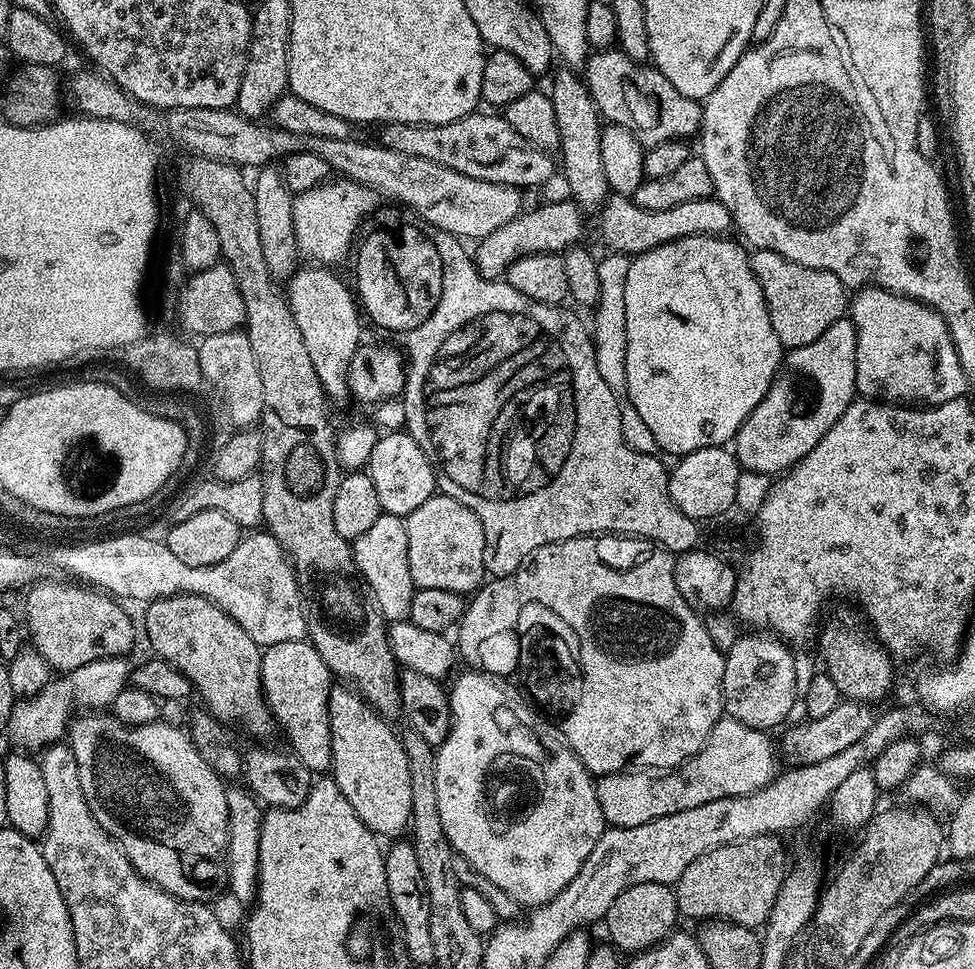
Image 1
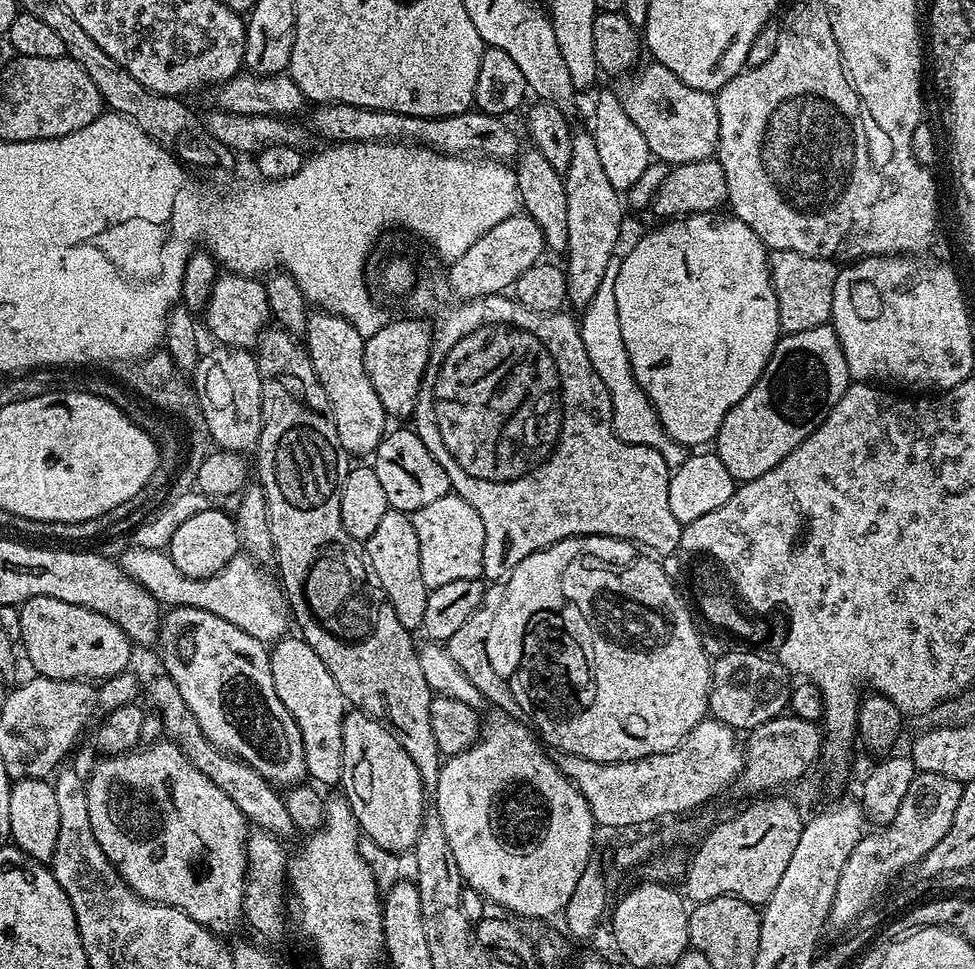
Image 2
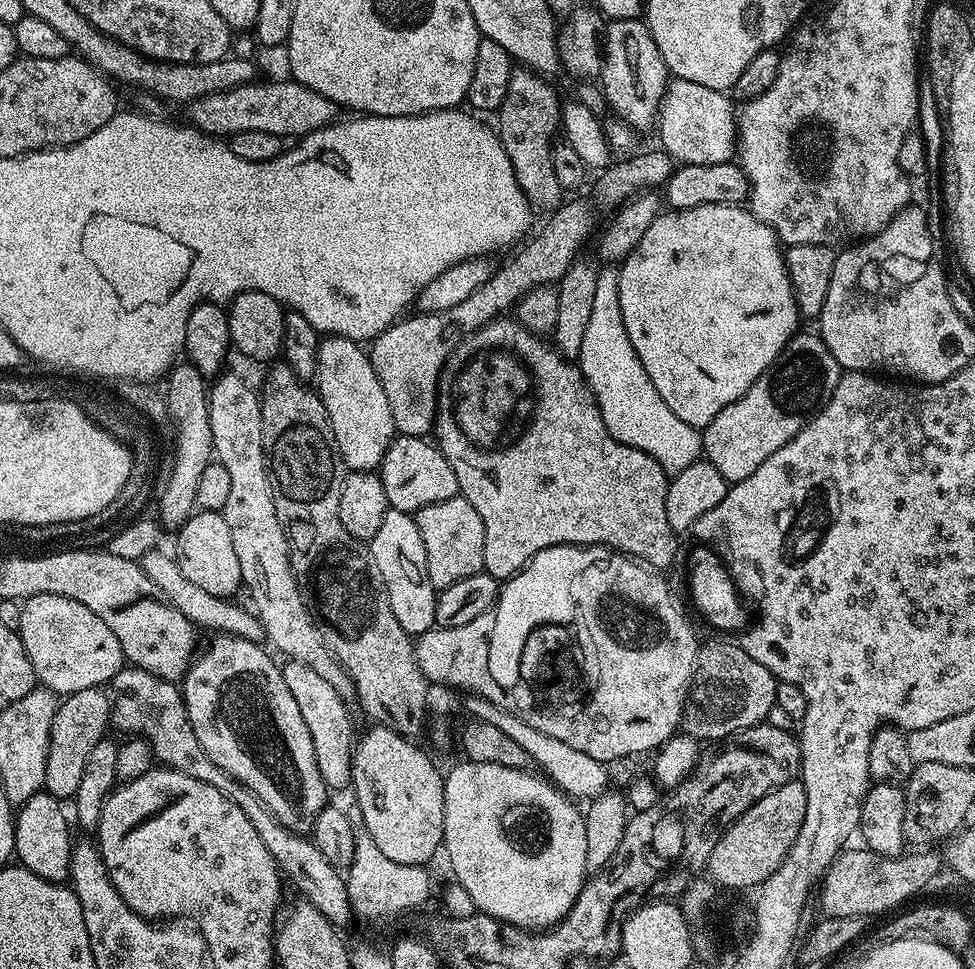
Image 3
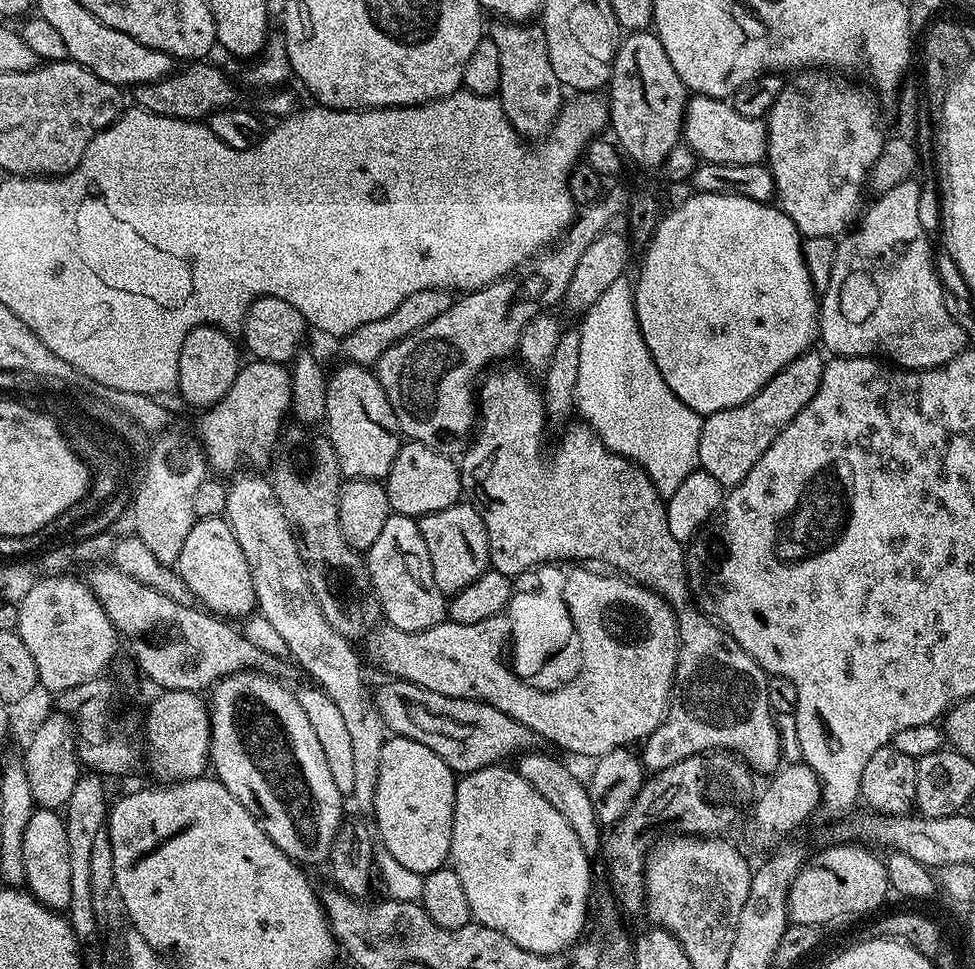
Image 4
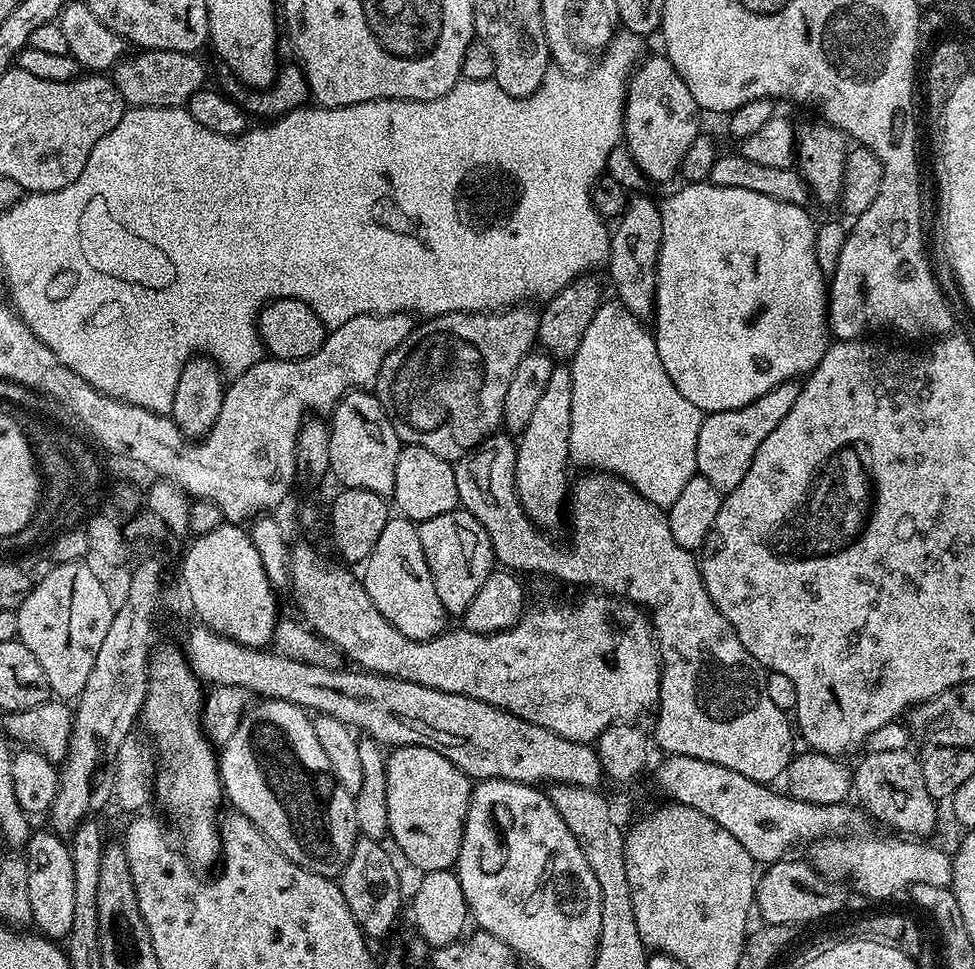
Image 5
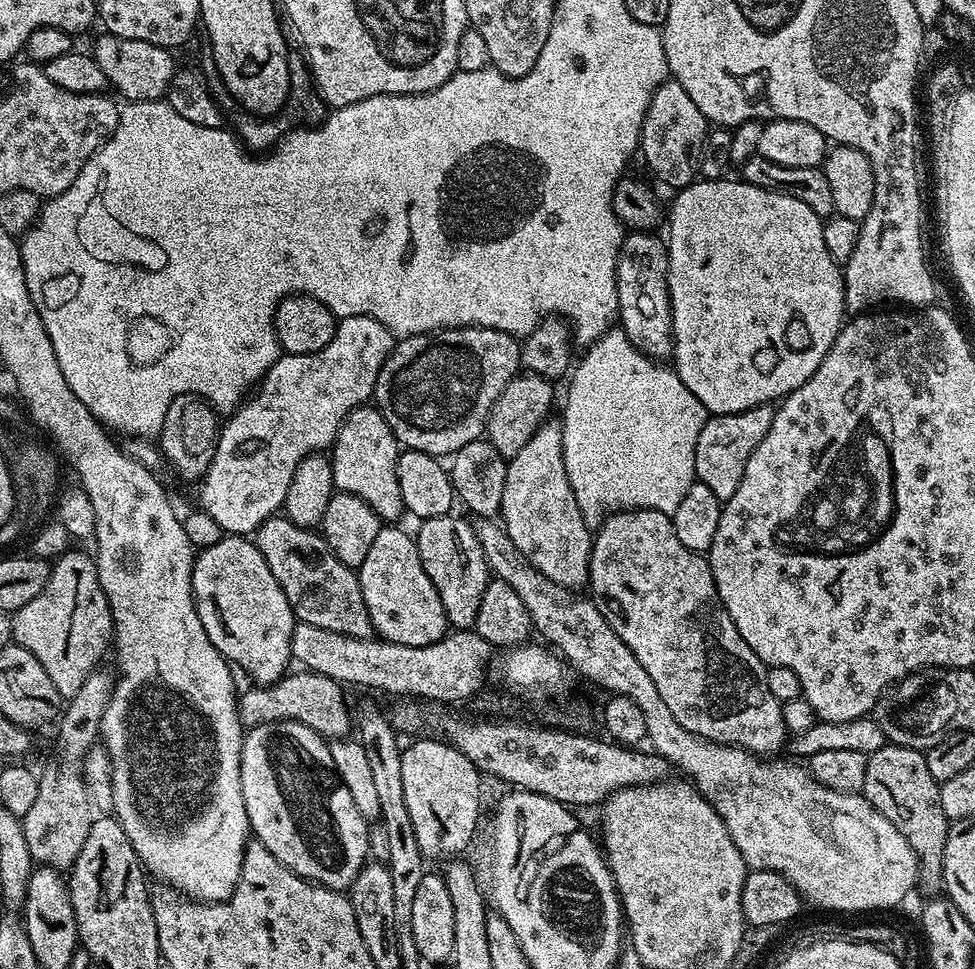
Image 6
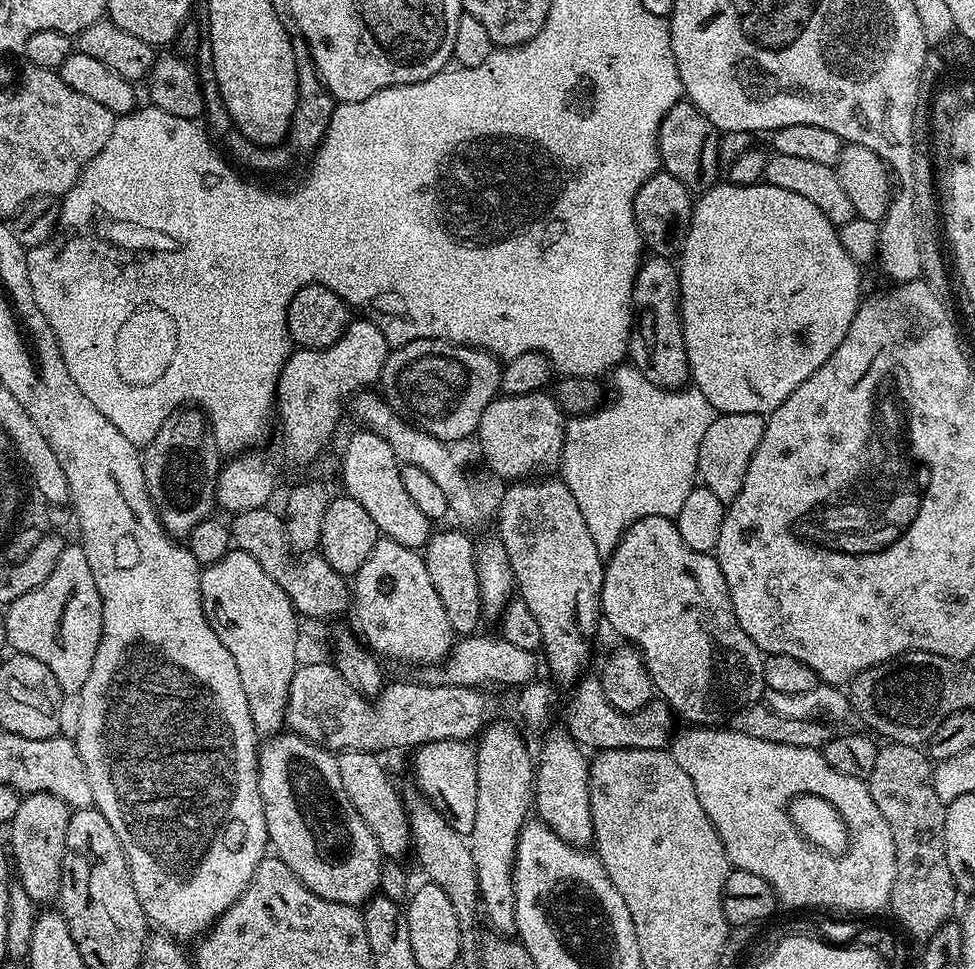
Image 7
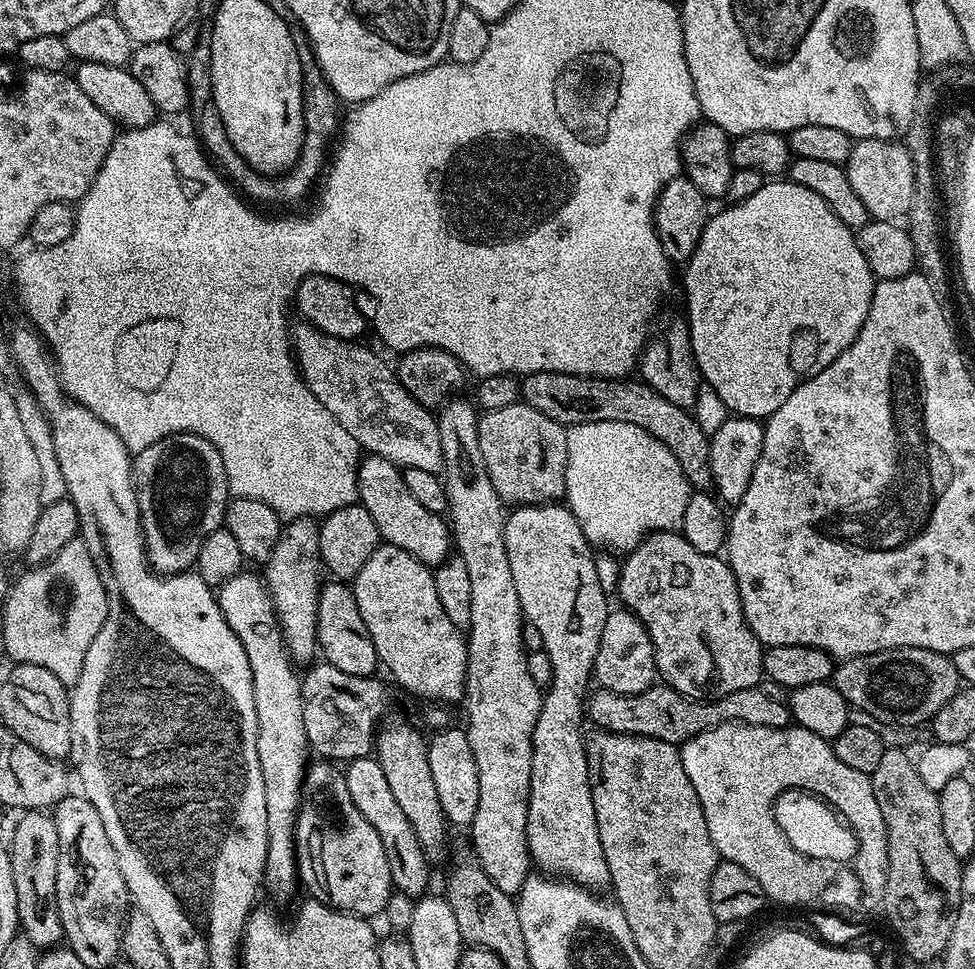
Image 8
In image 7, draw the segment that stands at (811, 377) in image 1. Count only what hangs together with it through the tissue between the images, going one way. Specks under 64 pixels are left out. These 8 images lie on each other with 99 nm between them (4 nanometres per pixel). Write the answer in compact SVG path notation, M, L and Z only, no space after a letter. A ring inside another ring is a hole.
M729 412L717 415L714 422L710 422L710 430L702 437L702 446L698 450L698 480L703 487L709 488L718 502L729 505L742 494L742 482L746 482L746 469L750 466L750 458L754 458L754 450L758 450L758 442L762 442L765 417L759 412L754 414L730 414Z

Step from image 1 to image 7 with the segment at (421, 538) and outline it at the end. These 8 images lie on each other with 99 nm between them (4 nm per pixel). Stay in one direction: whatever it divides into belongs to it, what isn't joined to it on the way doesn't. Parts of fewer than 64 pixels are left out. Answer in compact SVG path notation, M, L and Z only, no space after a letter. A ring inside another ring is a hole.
M451 526L445 532L440 530L433 531L432 536L428 539L428 543L422 549L422 555L426 562L426 570L430 574L430 582L437 592L438 598L442 602L442 606L446 609L446 618L450 621L453 633L457 637L463 638L471 636L477 631L476 628L482 621L484 611L482 610L482 598L478 594L478 566L476 565L476 544L471 540L467 531L461 530L459 527Z

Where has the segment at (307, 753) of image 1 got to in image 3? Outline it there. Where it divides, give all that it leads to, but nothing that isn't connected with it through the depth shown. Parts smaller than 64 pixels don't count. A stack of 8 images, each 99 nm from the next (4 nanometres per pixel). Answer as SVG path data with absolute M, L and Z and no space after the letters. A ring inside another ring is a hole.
M289 659L283 665L284 681L294 694L294 702L298 702L298 710L310 730L310 739L314 741L314 762L318 762L318 774L322 774L322 782L329 790L347 789L352 783L352 716L343 697L326 682L315 670L310 670L302 662Z

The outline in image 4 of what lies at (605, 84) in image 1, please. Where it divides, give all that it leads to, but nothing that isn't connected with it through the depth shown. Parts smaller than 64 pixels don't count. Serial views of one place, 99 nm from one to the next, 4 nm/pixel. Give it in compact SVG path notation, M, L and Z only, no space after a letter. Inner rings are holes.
M693 95L684 110L684 130L682 133L683 143L688 149L695 152L701 161L710 164L764 164L768 155L768 128L763 119L755 120L746 118L732 109L727 99L719 100L713 96Z

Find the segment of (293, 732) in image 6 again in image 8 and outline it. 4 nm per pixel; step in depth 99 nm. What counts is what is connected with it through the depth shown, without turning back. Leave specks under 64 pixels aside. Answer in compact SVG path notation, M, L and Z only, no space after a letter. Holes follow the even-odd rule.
M332 762L316 763L305 771L296 813L299 883L308 887L307 895L311 899L320 900L339 912L379 917L394 894L382 838L378 838L378 830L374 830L374 826L362 818L358 806L354 806L354 798L350 798L350 790L346 790L343 771Z

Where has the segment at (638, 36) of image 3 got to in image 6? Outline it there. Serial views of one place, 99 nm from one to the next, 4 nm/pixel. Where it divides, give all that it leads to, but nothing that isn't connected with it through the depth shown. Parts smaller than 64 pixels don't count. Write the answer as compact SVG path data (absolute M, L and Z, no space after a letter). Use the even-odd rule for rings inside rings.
M669 78L652 94L640 131L639 155L644 155L649 170L662 183L669 184L672 190L685 188L688 184L695 184L698 179L700 155L709 127L710 122L702 114L702 110L694 106L690 94L682 90L677 80Z

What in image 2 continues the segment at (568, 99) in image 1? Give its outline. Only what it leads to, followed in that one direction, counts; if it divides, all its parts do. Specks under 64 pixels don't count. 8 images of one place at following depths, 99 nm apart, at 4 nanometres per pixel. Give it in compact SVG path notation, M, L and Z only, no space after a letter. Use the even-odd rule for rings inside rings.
M573 131L571 141L570 170L563 172L564 185L566 186L566 230L568 231L568 250L566 253L566 294L567 303L573 304L576 310L582 310L598 294L598 285L602 278L606 278L606 266L617 255L616 247L620 244L620 227L624 224L625 205L622 196L606 178L605 168L602 167L601 157L598 154L597 143L591 131Z

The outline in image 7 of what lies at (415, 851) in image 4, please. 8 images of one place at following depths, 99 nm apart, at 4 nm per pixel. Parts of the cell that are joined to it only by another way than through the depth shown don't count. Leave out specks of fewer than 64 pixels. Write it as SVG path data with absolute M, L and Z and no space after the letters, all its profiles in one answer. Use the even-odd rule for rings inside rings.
M468 740L430 741L415 749L416 781L428 803L433 804L459 836L471 837L478 806L476 750Z

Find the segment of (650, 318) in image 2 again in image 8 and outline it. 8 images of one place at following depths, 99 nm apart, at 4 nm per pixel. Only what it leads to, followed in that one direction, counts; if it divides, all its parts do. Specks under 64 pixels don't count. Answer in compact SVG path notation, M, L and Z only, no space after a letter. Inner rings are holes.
M787 178L765 182L762 190L758 190L758 194L750 194L750 198L742 202L724 206L717 216L716 213L709 215L708 225L702 230L702 238L698 238L698 246L688 263L683 265L682 272L684 304L688 307L686 313L688 336L692 340L696 365L703 383L713 388L718 398L722 398L729 413L738 416L753 418L772 416L774 410L778 410L778 406L782 406L782 402L786 402L786 398L794 394L794 390L803 380L826 370L826 366L830 366L830 362L834 362L834 358L838 358L838 354L842 354L842 350L846 350L846 346L854 342L858 330L862 330L862 322L866 322L866 314L872 305L874 277L866 258L862 258L862 250L858 250L856 232L848 228L846 222L842 222L842 218L838 218L834 210L830 210L830 206L826 206L826 202L822 202L822 198L814 194L814 190L806 190L806 186L793 184Z

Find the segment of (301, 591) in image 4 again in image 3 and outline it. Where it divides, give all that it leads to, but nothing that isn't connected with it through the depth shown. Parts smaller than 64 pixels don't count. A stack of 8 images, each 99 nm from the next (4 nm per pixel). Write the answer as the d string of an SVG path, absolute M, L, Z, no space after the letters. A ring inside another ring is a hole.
M227 372L211 381L208 389L208 417L215 459L224 464L230 474L230 495L226 497L222 515L230 530L234 554L238 554L243 587L246 592L248 588L252 595L251 607L264 627L267 643L272 643L284 658L310 666L310 670L315 670L322 678L326 678L326 682L330 682L330 686L334 686L340 697L351 697L352 679L320 637L316 622L312 619L312 611L302 598L292 573L288 539L282 522L278 522L278 510L274 510L268 458L264 454L260 396L257 389L255 392L242 377Z

